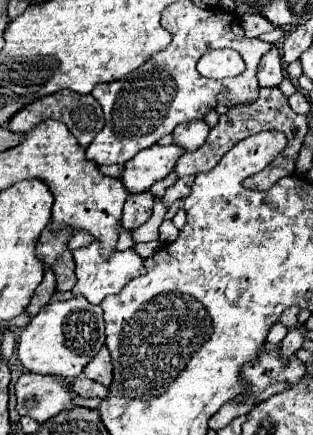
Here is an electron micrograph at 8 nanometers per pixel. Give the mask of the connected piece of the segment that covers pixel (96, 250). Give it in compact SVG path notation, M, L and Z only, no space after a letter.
M92 242L90 246L82 246L78 250L72 252L74 262L76 262L76 286L72 288L72 294L78 296L86 296L88 302L92 304L100 304L106 296L110 294L118 294L132 278L144 274L144 260L140 258L140 254L136 252L136 248L128 248L124 252L120 250L112 250L110 258L104 258L102 254L102 244L100 242Z

